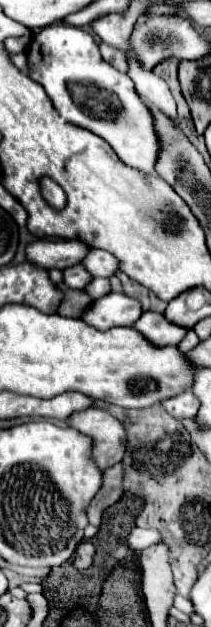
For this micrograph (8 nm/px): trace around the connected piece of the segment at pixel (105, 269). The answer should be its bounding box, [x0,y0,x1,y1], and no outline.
[83,249,121,277]

